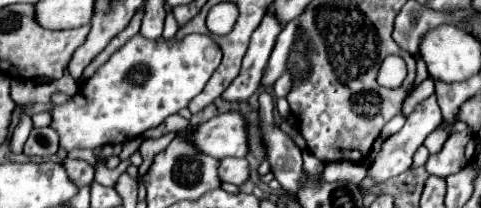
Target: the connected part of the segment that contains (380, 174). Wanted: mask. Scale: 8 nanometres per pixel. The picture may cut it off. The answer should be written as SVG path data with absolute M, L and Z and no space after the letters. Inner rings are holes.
M431 94L425 102L421 102L421 104L415 108L415 112L407 118L405 126L403 126L397 134L393 134L391 138L387 138L387 140L383 142L381 150L377 152L377 156L373 158L373 162L371 162L369 168L367 168L367 176L371 176L375 182L385 182L385 180L389 180L389 178L393 178L393 176L399 176L399 174L403 174L405 170L409 170L409 166L413 164L413 154L415 154L415 150L423 144L423 140L427 138L427 134L431 134L441 122L443 122L443 118L441 118L439 104L437 104L437 100L435 100L435 94Z

